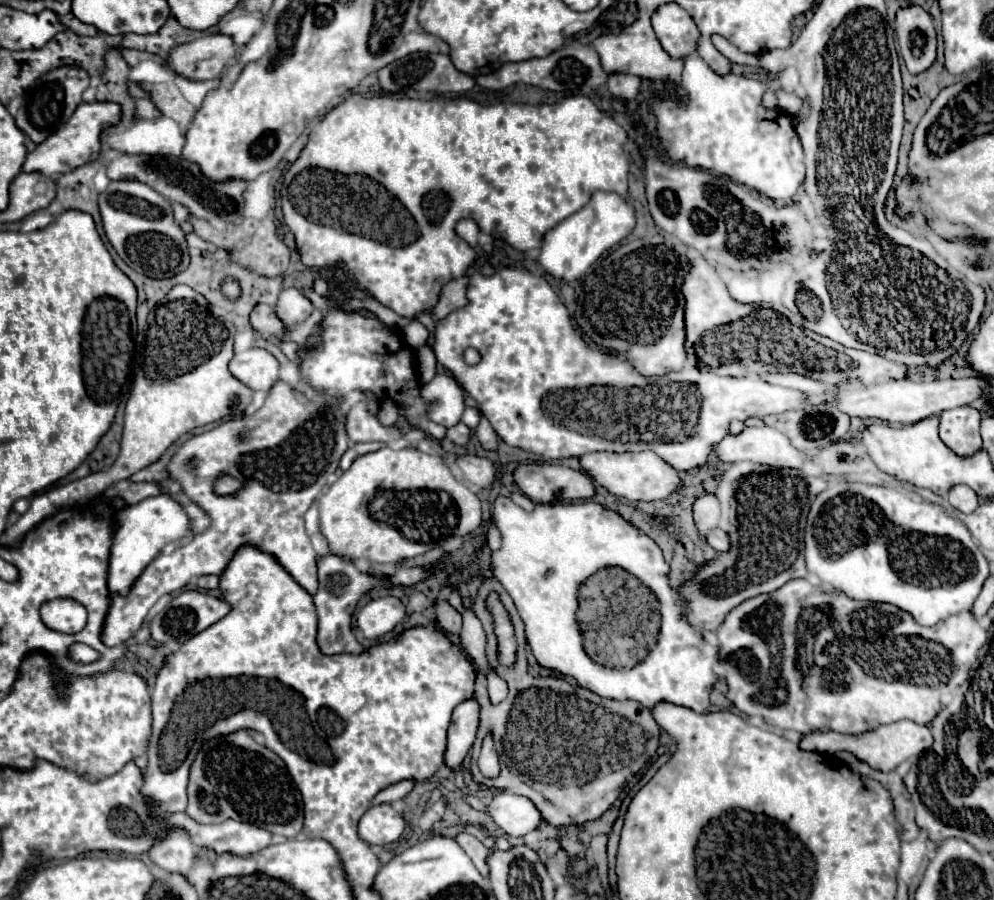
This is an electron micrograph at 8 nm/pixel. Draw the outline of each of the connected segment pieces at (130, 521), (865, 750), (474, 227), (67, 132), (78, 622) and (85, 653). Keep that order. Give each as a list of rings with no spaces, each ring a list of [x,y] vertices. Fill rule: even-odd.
[[[160,494],[156,498],[146,498],[134,506],[118,510],[114,516],[118,530],[114,532],[114,542],[110,550],[110,568],[108,568],[108,588],[112,594],[126,596],[134,582],[142,576],[146,566],[160,554],[160,550],[174,540],[182,540],[192,534],[192,522],[184,508],[170,496]]]
[[[902,720],[896,724],[888,724],[888,726],[878,726],[874,730],[862,732],[858,736],[852,734],[838,734],[838,732],[814,732],[814,734],[806,734],[800,742],[802,750],[812,750],[812,752],[820,752],[820,754],[836,754],[840,750],[854,754],[858,760],[868,762],[872,768],[882,770],[882,772],[890,772],[894,770],[900,762],[920,754],[922,750],[928,750],[932,746],[932,732],[928,726],[918,726],[916,722],[910,720]]]
[[[460,220],[458,224],[456,224],[456,234],[464,240],[464,242],[468,242],[468,246],[476,246],[476,242],[478,242],[478,234],[480,234],[480,230],[478,230],[478,224],[474,222],[474,220]]]
[[[90,102],[80,104],[72,118],[62,126],[62,130],[54,132],[50,138],[46,138],[42,144],[36,146],[32,154],[26,156],[26,162],[22,166],[24,172],[42,172],[44,176],[58,176],[66,174],[74,168],[86,166],[100,156],[100,144],[102,144],[102,132],[116,126],[122,120],[122,106],[116,102]]]
[[[56,598],[42,604],[42,622],[64,634],[76,634],[86,626],[86,608],[70,598]]]
[[[74,644],[70,648],[70,656],[76,660],[76,662],[94,662],[98,658],[98,652],[92,650],[90,646],[86,644]]]

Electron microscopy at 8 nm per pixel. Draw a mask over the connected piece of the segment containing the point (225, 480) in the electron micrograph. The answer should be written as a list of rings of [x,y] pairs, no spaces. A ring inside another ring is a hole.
[[[222,476],[218,482],[216,482],[216,488],[214,488],[214,492],[216,494],[234,494],[236,490],[240,490],[240,482],[238,480],[234,480],[234,478],[230,478],[230,476]]]

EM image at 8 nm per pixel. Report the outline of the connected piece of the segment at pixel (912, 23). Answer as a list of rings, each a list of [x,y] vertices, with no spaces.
[[[906,4],[896,12],[896,36],[900,54],[910,74],[928,70],[936,60],[936,28],[932,16],[918,4]]]

